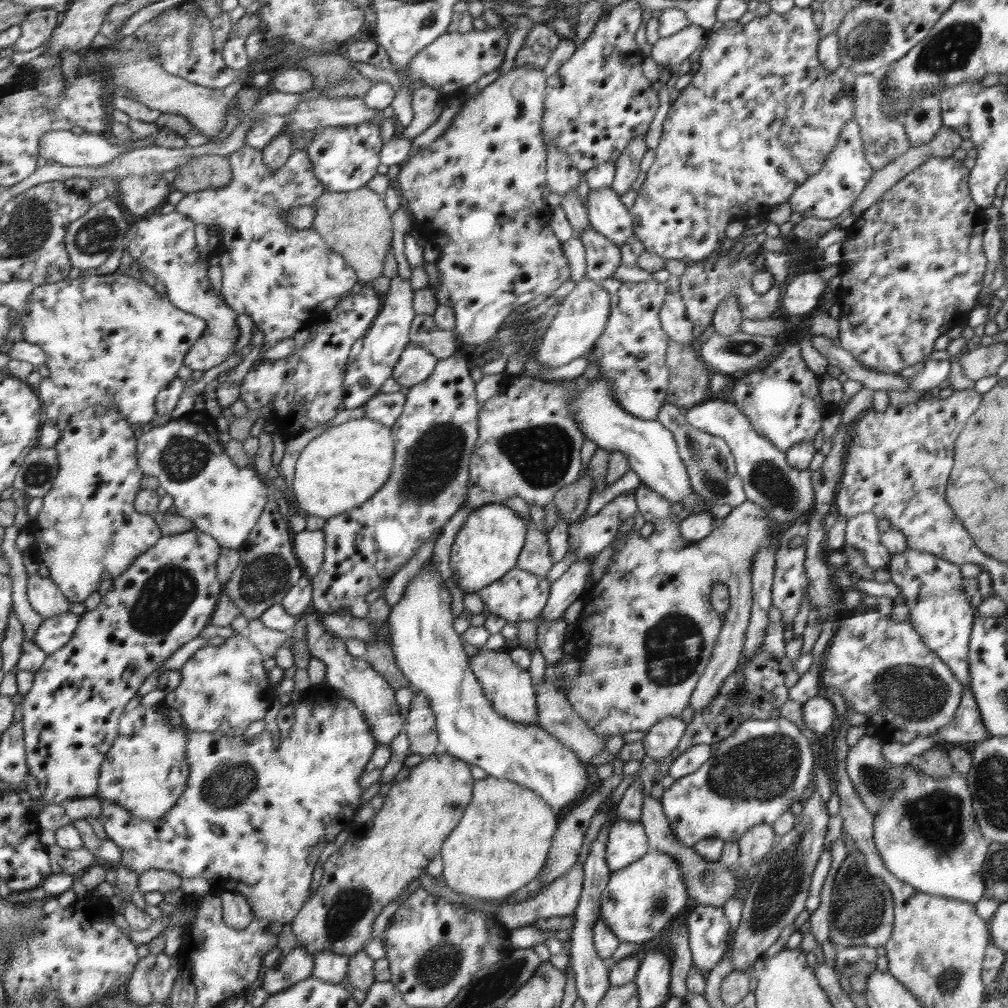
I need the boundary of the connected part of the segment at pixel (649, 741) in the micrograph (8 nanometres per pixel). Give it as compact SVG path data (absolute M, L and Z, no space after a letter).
M681 716L664 718L652 726L641 741L645 754L654 761L662 761L664 758L670 757L679 747L686 730L687 724L684 723Z

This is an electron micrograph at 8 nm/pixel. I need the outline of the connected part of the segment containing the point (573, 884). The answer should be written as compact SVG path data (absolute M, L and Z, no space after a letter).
M574 864L562 878L552 882L544 890L536 891L534 895L530 895L524 901L516 901L516 903L500 902L498 912L494 915L494 919L500 922L502 926L509 929L522 928L535 924L538 918L552 918L553 916L573 915L576 912L579 898L584 886L584 870L581 864Z

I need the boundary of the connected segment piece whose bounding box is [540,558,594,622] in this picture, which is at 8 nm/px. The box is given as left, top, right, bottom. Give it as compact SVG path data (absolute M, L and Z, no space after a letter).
M578 560L560 578L551 583L551 593L545 609L540 614L546 622L562 619L564 612L577 599L585 596L586 577L592 572L594 560Z

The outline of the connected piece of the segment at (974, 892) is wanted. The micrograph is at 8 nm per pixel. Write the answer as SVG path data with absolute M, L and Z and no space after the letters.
M912 763L906 764L907 783L898 787L886 805L874 817L873 841L884 861L884 866L902 882L907 882L926 894L955 898L959 901L977 903L985 891L981 879L982 863L986 859L990 840L984 837L976 824L972 795L965 775L954 771L948 777L932 777Z

